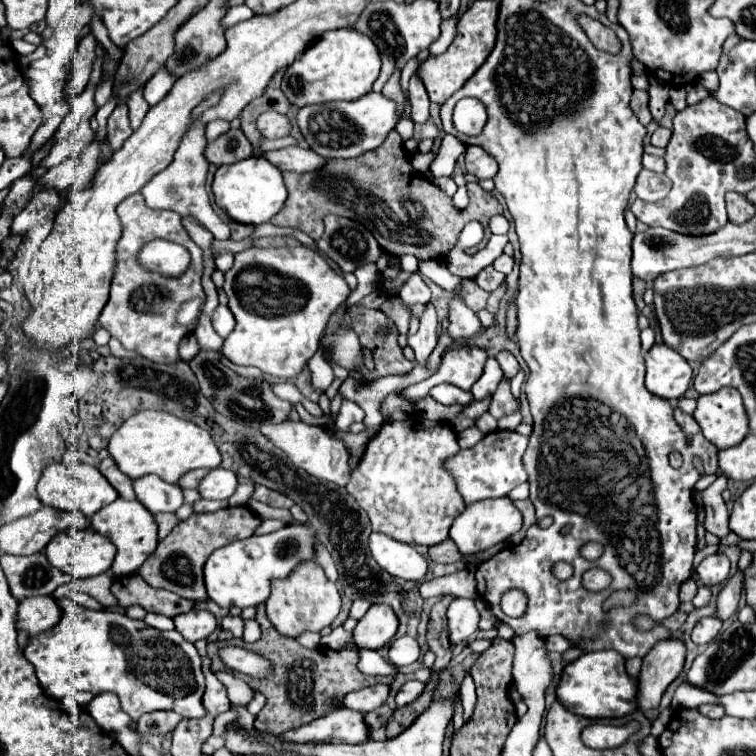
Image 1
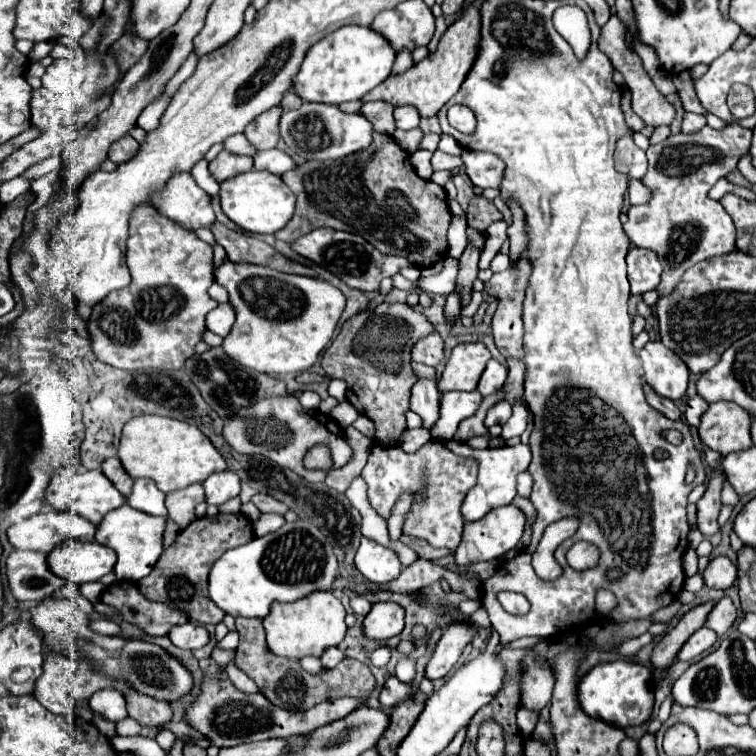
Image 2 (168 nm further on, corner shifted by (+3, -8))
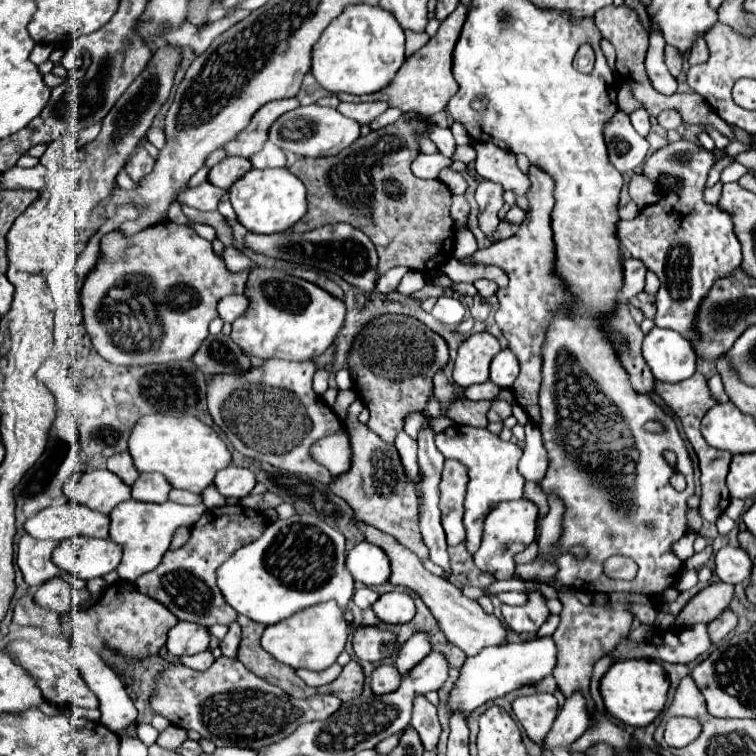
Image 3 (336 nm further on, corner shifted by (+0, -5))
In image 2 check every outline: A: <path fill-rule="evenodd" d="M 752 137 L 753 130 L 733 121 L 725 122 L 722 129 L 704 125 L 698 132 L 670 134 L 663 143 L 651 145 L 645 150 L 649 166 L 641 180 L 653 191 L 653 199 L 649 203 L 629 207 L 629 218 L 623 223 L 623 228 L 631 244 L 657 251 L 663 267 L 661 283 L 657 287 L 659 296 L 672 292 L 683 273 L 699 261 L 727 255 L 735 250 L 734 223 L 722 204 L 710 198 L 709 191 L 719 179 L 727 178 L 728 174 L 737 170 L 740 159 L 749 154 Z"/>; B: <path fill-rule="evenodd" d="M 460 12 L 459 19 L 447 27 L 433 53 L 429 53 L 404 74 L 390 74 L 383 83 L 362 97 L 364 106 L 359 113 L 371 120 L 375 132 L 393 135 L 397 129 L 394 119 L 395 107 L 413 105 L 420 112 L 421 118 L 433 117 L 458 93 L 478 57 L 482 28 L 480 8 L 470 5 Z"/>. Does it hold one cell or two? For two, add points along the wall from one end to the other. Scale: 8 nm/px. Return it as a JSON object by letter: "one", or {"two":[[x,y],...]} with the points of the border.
{"A":"one","B":{"two":[[364,103],[366,101],[383,99],[395,106]]}}

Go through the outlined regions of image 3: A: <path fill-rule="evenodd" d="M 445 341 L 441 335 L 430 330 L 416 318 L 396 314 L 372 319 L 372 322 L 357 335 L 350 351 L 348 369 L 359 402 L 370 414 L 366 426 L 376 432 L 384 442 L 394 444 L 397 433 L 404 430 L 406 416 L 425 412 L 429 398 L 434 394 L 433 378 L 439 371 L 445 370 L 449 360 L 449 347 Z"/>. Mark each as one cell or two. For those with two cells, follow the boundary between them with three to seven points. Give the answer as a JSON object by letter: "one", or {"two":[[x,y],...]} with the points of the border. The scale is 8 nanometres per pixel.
{"A":"one"}

